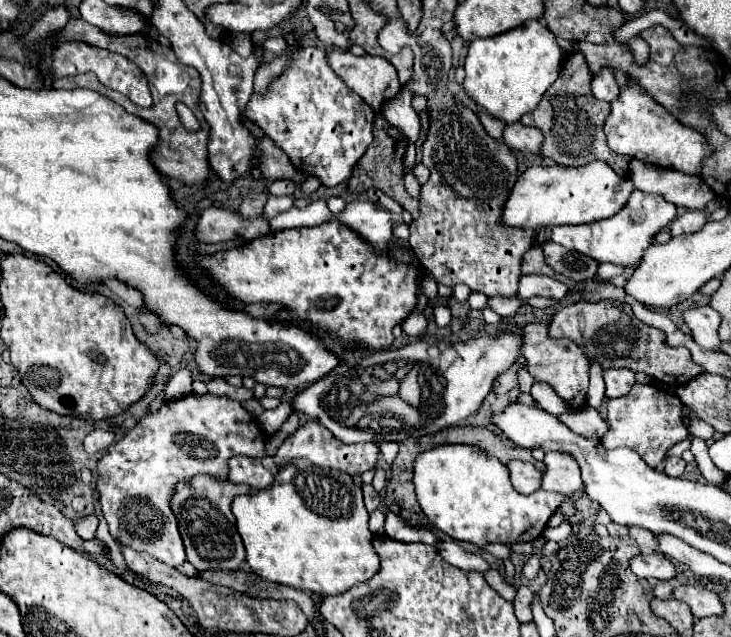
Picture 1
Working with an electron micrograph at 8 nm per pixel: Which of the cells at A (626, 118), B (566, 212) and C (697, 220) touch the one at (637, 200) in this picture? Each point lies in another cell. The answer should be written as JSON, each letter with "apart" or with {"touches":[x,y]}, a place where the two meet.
{"A":"apart","B":{"touches":[594,220]},"C":{"touches":[671,222]}}

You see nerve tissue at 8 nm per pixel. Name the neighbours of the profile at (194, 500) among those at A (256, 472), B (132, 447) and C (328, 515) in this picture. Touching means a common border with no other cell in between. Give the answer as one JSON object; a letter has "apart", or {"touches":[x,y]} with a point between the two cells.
{"A":{"touches":[241,482]},"B":{"touches":[173,511]},"C":{"touches":[235,523]}}

